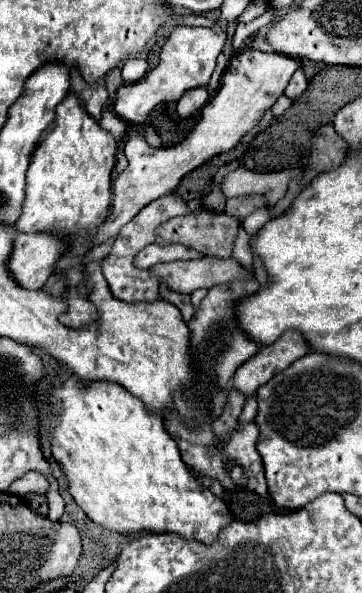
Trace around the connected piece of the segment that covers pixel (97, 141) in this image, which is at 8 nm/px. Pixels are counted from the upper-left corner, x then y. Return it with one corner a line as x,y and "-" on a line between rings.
66,96
56,106
56,118
46,128
42,142
36,146
28,176
26,176
26,200
22,216
16,222
18,232
66,232
72,240
72,252
60,262
58,270
68,276
68,302
70,308
62,318
66,326
84,326
94,320
94,306
74,290
84,278
82,256
90,250
84,242
86,234
94,234
98,224
106,220
112,202
112,168
116,164
116,140
100,128
86,108
82,108
78,96

